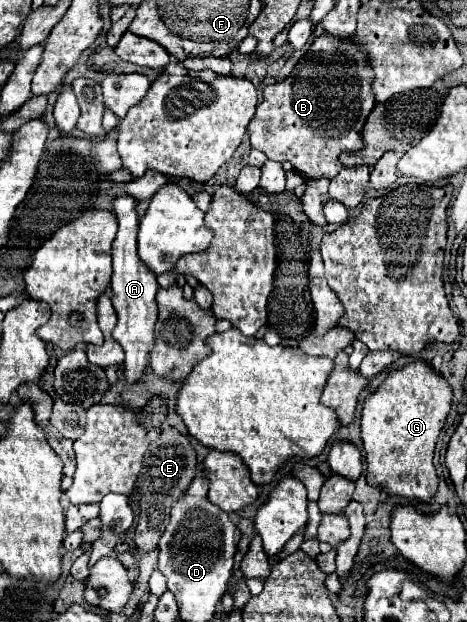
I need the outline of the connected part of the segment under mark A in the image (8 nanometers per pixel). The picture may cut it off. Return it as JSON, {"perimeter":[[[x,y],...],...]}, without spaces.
{"perimeter":[[[115,197],[113,199],[113,213],[119,221],[119,233],[113,241],[113,275],[111,275],[111,301],[117,313],[117,325],[113,329],[113,339],[123,347],[125,361],[123,361],[123,377],[127,385],[135,385],[149,365],[149,353],[153,349],[153,327],[157,323],[157,301],[155,295],[159,291],[155,273],[141,261],[137,255],[137,231],[139,231],[139,215],[137,215],[137,201],[133,197]]]}

